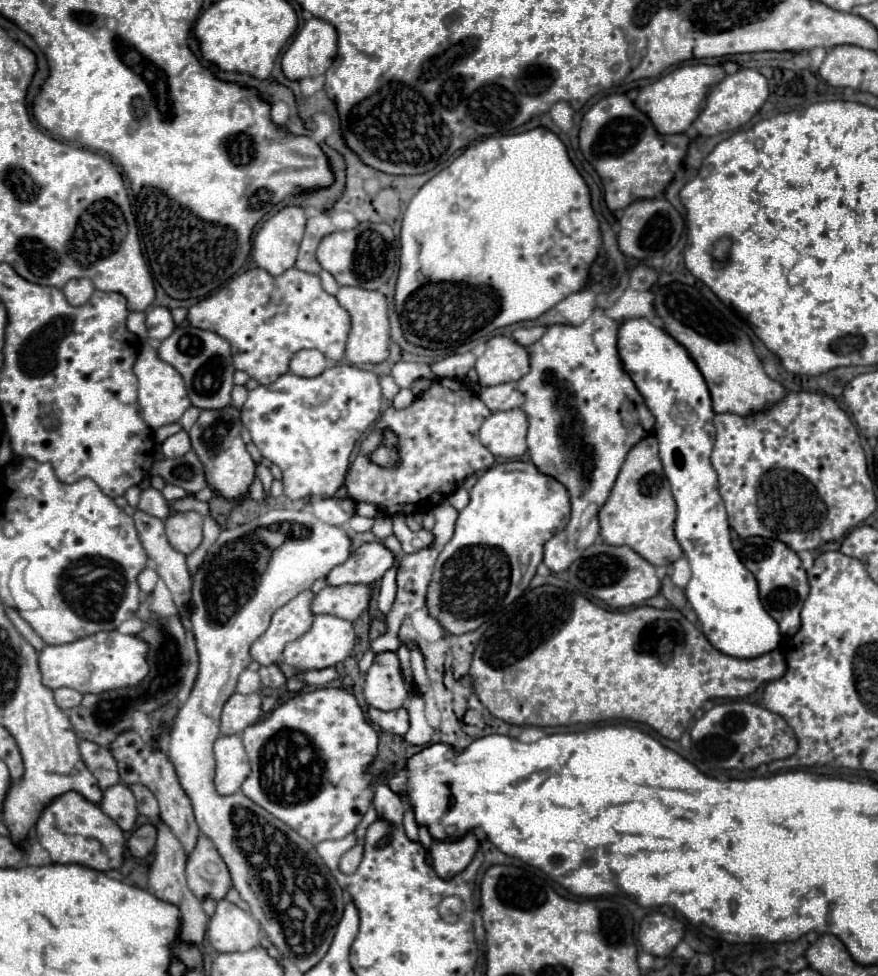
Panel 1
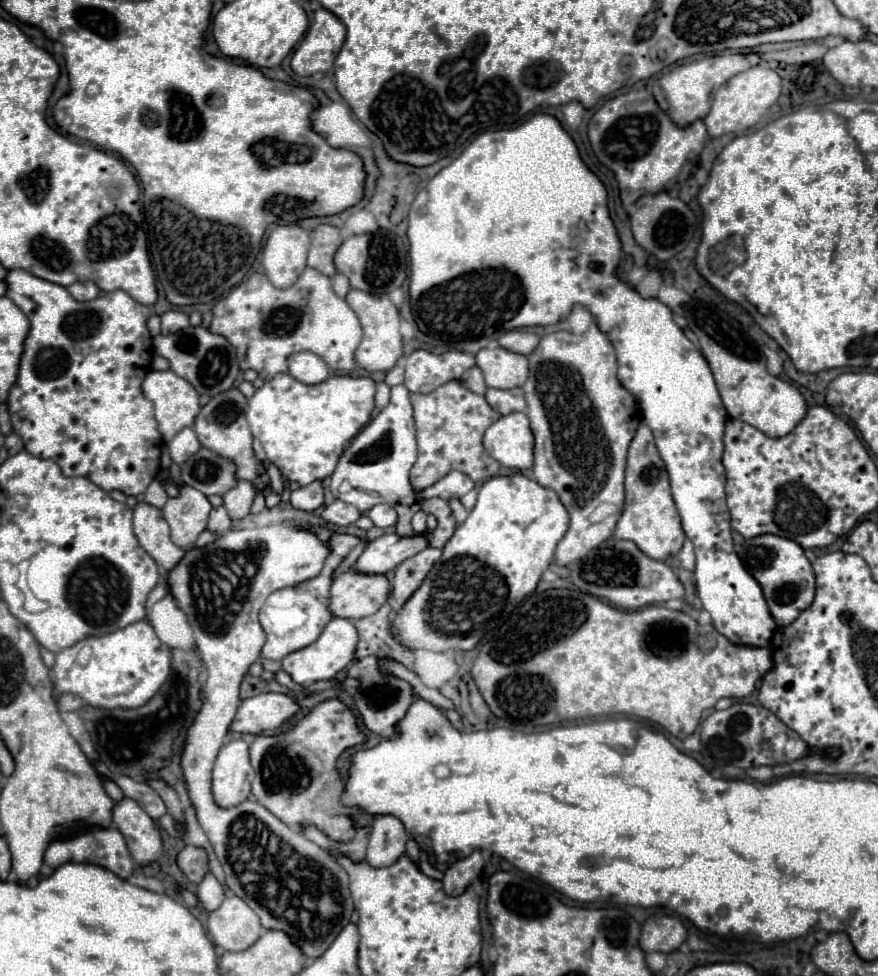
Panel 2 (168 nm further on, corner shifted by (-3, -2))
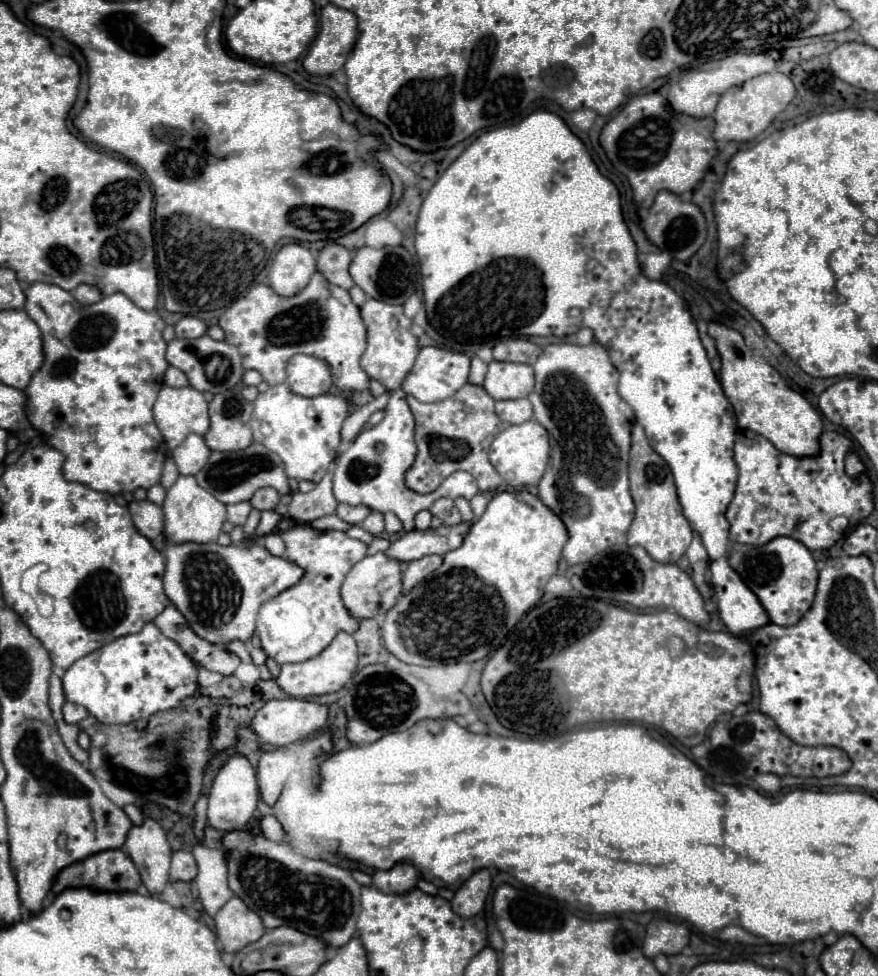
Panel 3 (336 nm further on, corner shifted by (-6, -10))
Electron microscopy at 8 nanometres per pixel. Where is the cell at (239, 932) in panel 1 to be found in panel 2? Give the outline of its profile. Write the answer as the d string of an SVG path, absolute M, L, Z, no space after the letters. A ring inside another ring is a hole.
M235 895L225 897L219 909L209 913L209 937L225 951L245 951L263 933L259 917Z

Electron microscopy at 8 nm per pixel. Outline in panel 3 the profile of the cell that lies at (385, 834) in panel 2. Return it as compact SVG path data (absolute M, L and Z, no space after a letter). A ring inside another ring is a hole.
M396 865L396 869L374 873L374 887L382 893L404 895L416 887L416 881L418 873L412 869L412 865Z

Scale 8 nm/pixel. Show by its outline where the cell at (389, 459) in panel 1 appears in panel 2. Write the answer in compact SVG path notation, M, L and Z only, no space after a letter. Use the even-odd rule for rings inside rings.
M405 385L391 387L391 401L389 405L371 419L371 423L351 441L351 445L341 455L341 461L337 463L337 469L329 477L329 489L335 495L335 499L341 499L345 503L355 505L361 513L367 513L371 507L379 503L393 505L399 513L397 521L397 535L407 537L413 535L411 529L411 515L421 509L421 501L429 497L441 497L441 499L453 499L463 497L467 491L475 487L475 483L465 477L465 473L453 471L441 481L433 484L433 487L413 493L409 485L409 471L415 463L415 425L413 425L413 411L409 401L409 391Z

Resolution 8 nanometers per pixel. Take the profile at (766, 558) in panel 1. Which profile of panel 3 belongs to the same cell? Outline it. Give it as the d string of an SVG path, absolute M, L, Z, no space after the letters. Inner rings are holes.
M776 537L764 547L742 545L744 555L736 567L742 581L754 591L766 609L768 617L776 625L794 625L810 609L818 583L818 569L812 553L806 545L792 537Z

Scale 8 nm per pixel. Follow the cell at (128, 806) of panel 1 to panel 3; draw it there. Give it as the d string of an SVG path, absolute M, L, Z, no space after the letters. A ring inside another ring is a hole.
M146 819L144 825L132 827L124 851L138 867L142 883L146 885L150 895L162 893L168 883L168 869L172 857L172 847L166 839L164 829L156 821Z

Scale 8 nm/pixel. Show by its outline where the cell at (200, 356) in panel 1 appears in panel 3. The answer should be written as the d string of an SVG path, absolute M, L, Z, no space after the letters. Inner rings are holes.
M204 335L198 339L174 339L168 343L166 359L172 367L182 369L188 375L188 381L198 391L210 391L210 393L222 393L232 389L240 377L242 377L242 361L240 353L234 345L228 345L226 341L214 341L212 337Z

